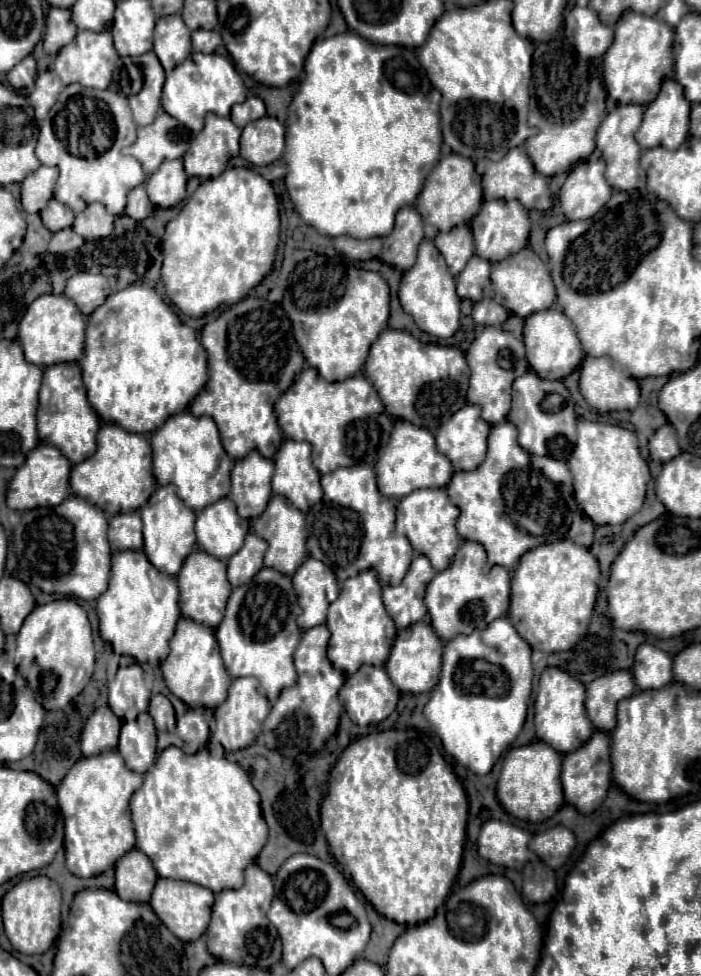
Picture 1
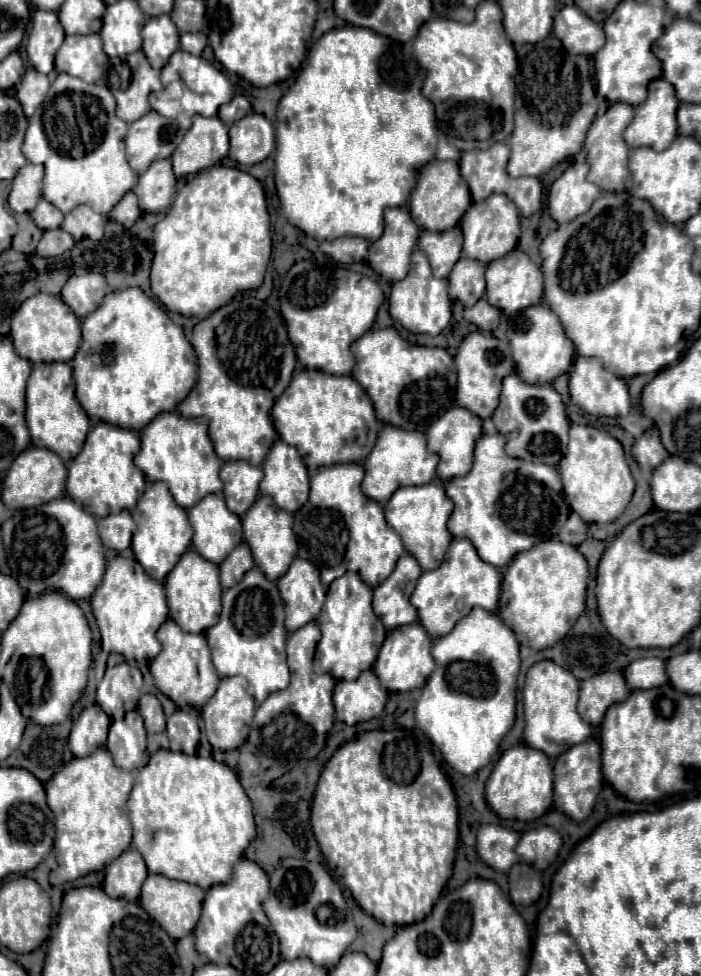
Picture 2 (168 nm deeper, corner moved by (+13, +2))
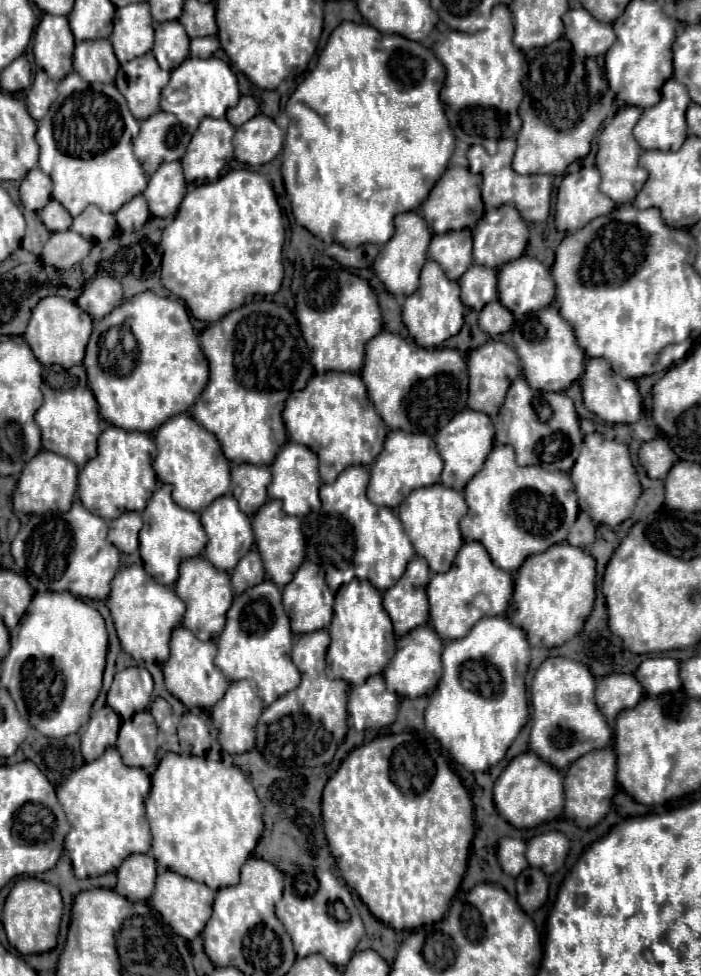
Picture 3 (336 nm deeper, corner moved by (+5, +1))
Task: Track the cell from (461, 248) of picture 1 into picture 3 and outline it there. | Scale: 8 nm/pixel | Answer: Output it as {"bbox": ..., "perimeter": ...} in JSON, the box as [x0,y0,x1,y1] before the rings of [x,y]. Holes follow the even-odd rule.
{"bbox":[429,230,473,280],"perimeter":[[[469,230],[435,234],[429,244],[429,258],[435,260],[449,280],[459,280],[473,264],[473,238]]]}

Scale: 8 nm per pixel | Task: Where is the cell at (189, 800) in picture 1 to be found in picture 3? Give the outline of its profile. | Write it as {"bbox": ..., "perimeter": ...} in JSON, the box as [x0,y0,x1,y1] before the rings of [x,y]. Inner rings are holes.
{"bbox":[145,751,263,890],"perimeter":[[[222,751],[223,760],[212,760],[207,756],[165,754],[157,770],[151,776],[151,792],[145,802],[147,822],[151,826],[153,844],[151,856],[159,866],[173,870],[181,876],[203,882],[213,890],[235,886],[239,882],[239,870],[255,850],[263,836],[263,804],[257,798],[247,776],[231,763],[231,756]]]}

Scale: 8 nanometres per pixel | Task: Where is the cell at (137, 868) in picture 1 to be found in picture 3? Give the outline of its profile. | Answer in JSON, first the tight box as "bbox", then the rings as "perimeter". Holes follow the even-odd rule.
{"bbox":[115,854,155,902],"perimeter":[[[131,854],[117,870],[115,892],[131,902],[147,900],[155,888],[155,858],[149,854]]]}

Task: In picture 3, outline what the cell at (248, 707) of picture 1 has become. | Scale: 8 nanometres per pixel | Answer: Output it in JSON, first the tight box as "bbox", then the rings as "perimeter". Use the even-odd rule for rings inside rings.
{"bbox":[211,680,263,754],"perimeter":[[[251,680],[231,682],[229,690],[225,692],[225,698],[221,698],[221,702],[217,702],[217,706],[211,710],[213,726],[221,734],[219,744],[225,752],[243,754],[243,752],[255,748],[255,726],[257,726],[257,720],[261,716],[261,710],[263,710],[263,702],[257,696]]]}

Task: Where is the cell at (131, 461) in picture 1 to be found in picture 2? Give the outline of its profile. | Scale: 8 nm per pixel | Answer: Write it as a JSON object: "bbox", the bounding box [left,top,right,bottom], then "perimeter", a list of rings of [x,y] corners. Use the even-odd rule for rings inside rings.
{"bbox":[67,423,145,517],"perimeter":[[[97,423],[87,435],[83,451],[69,465],[67,495],[95,517],[107,517],[123,509],[131,511],[145,489],[145,479],[141,481],[143,473],[133,463],[137,453],[139,435],[135,431]]]}

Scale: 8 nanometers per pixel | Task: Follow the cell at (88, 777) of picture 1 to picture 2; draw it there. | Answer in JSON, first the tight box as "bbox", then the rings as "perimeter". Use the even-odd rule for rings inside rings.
{"bbox":[47,747,133,885],"perimeter":[[[99,747],[91,755],[83,759],[69,761],[59,773],[55,773],[47,783],[47,805],[55,815],[55,855],[57,855],[57,871],[51,875],[53,885],[61,885],[65,881],[75,881],[87,873],[101,871],[117,853],[123,853],[131,845],[131,825],[127,817],[127,797],[133,787],[133,775],[113,765],[113,759],[105,747]]]}

